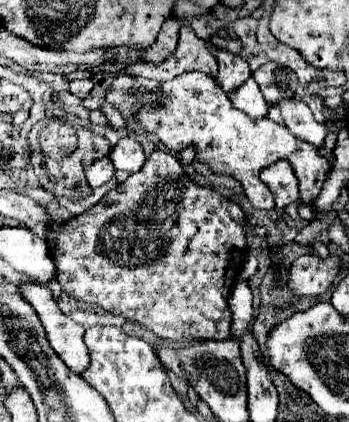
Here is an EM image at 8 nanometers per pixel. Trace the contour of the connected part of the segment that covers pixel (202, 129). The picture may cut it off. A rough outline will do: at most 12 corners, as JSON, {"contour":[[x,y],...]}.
{"contour":[[214,77],[162,83],[138,123],[172,151],[274,209],[258,175],[290,161],[302,203],[332,165],[270,119],[250,119]]}

